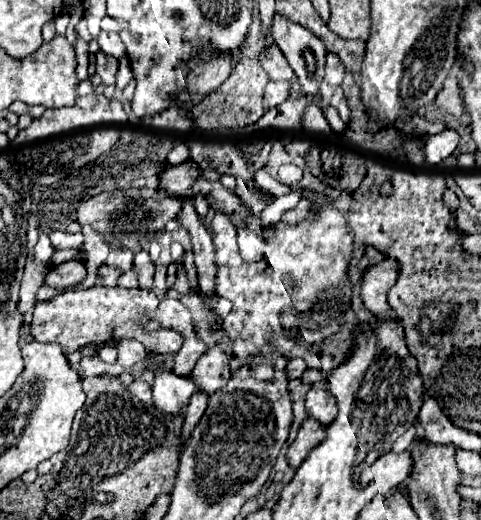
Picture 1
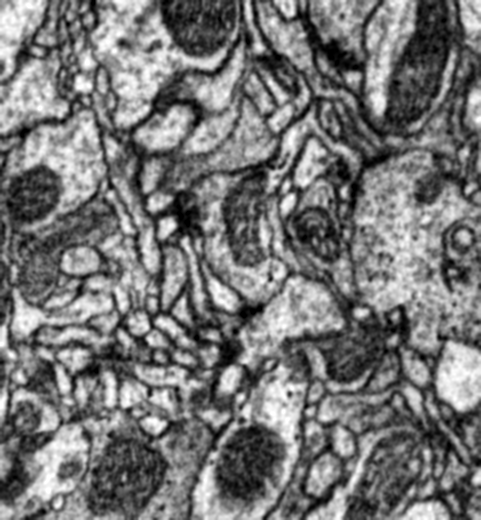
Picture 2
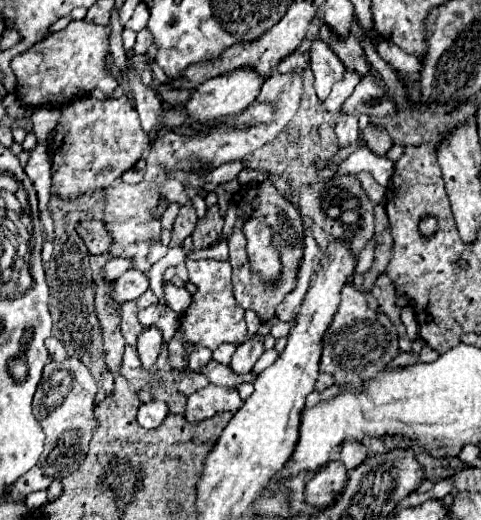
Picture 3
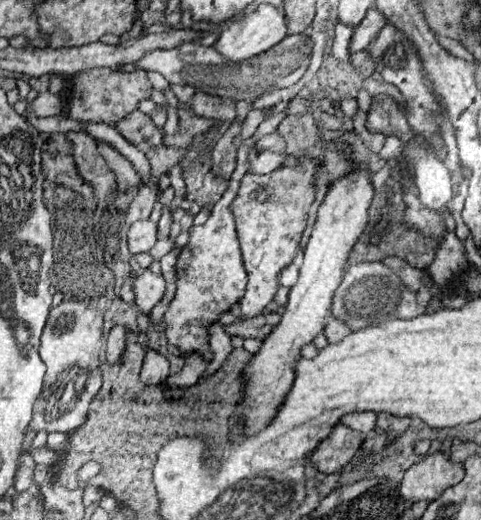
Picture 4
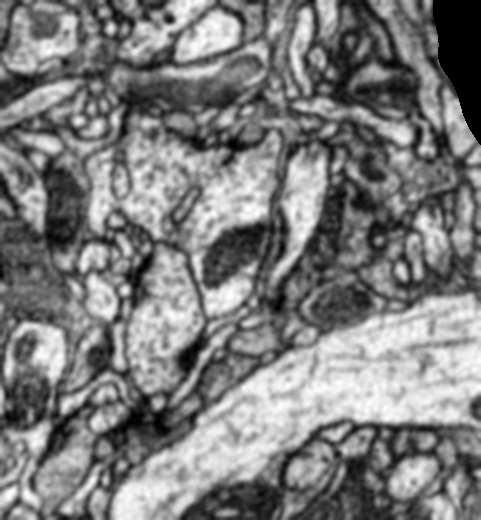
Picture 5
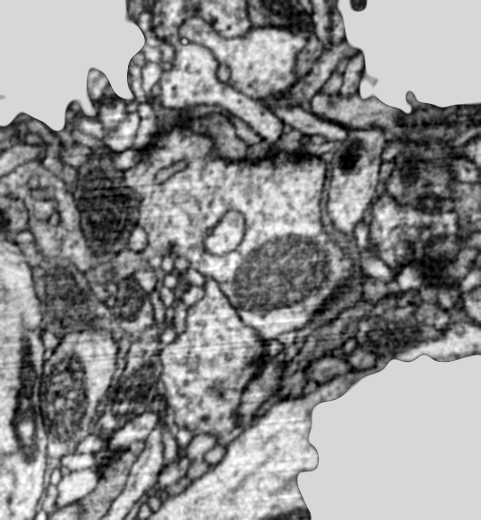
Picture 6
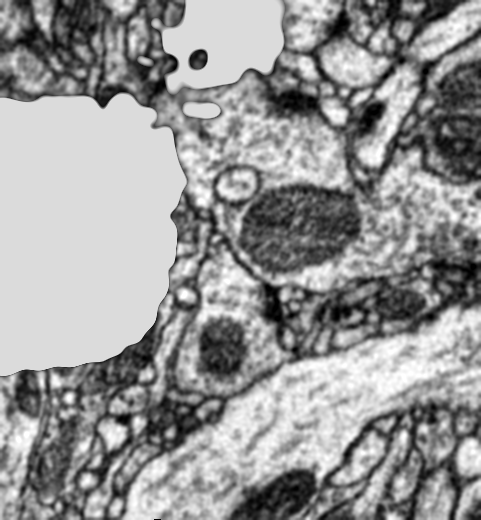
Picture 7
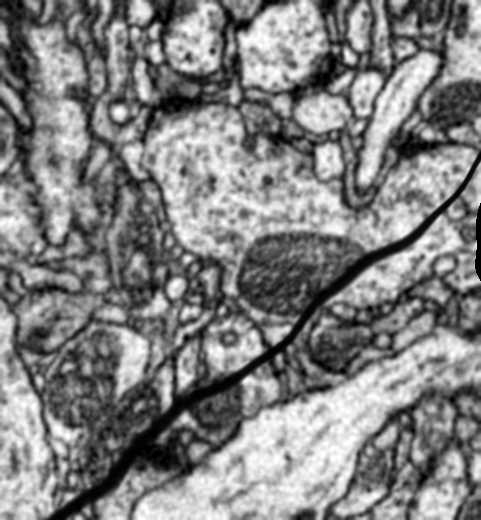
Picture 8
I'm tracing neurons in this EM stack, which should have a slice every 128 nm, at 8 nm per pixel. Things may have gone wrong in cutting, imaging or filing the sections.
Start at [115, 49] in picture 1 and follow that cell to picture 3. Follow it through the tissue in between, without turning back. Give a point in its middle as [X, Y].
[141, 16]

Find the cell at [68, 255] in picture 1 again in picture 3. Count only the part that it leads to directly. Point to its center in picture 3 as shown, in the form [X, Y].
[112, 270]

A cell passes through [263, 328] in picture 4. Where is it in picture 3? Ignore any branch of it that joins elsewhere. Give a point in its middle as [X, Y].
[219, 375]

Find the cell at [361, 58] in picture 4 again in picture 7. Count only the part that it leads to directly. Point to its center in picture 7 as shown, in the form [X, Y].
[403, 29]

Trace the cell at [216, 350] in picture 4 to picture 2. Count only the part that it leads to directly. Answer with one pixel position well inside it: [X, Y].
[124, 340]

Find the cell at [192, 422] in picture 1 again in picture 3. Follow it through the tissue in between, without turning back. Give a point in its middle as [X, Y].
[206, 404]

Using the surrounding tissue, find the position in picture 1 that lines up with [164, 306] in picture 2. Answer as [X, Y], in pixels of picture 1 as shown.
[182, 256]

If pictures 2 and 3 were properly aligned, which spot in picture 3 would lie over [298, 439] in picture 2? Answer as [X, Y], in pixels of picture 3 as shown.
[297, 439]

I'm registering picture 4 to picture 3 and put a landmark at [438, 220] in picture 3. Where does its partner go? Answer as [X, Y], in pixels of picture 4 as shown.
[445, 182]

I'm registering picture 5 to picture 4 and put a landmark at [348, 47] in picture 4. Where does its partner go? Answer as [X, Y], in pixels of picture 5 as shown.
[294, 57]

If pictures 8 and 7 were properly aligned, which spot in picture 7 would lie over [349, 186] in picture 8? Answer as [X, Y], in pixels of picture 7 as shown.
[359, 140]

